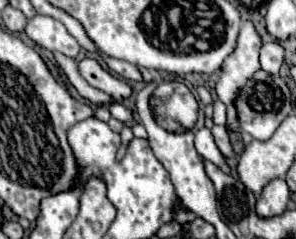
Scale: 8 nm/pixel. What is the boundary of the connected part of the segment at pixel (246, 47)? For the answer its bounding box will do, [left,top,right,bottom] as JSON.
[216,20,262,130]

